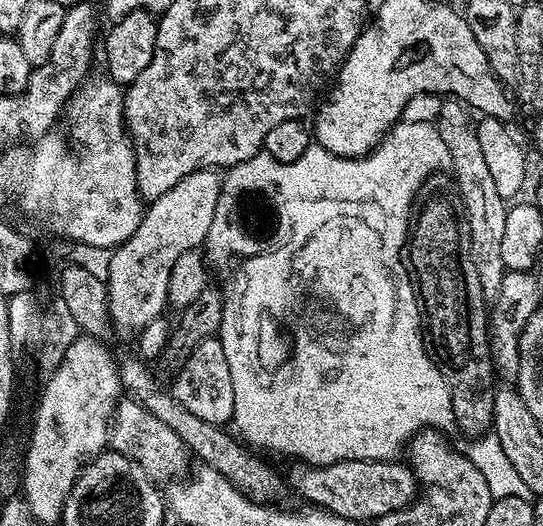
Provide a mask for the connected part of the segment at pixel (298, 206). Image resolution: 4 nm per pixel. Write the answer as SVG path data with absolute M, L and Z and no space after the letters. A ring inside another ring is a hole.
M401 119L397 121L387 133L385 133L383 140L376 146L375 149L372 150L371 153L368 154L367 157L339 157L337 154L326 151L322 146L313 143L309 145L308 150L305 151L299 159L294 159L294 163L278 163L278 159L274 159L272 157L272 169L280 169L280 173L274 173L274 175L272 175L272 173L266 173L266 175L258 173L258 177L260 177L260 179L264 179L264 177L266 177L266 181L270 183L270 187L278 193L278 199L280 199L280 197L284 197L284 209L282 209L282 213L280 213L278 221L274 222L274 229L272 230L272 241L276 242L276 244L278 241L281 241L280 245L273 244L271 247L268 247L273 247L273 249L268 249L265 253L258 254L257 257L248 257L245 259L244 290L241 291L240 298L236 301L236 322L232 325L232 317L226 315L222 319L218 334L220 342L222 343L222 351L226 351L226 361L232 361L232 366L230 366L230 383L234 383L234 415L232 416L232 421L234 422L234 425L237 425L237 427L240 428L241 434L239 433L239 436L243 438L249 446L255 447L257 450L269 449L272 453L281 453L282 456L292 457L288 459L295 459L297 462L305 465L329 465L330 463L338 463L339 461L386 461L395 458L397 456L396 452L398 452L399 449L401 452L401 450L407 446L408 442L411 441L417 433L425 429L445 431L444 429L449 428L451 430L453 426L455 426L456 420L454 419L454 411L452 410L452 393L446 387L446 383L442 379L442 375L434 367L432 360L428 358L426 337L422 332L420 302L416 295L416 287L413 278L410 276L410 270L406 264L405 258L402 256L405 252L406 242L410 232L410 214L413 212L414 202L417 200L418 194L421 190L423 190L425 181L427 181L429 177L439 174L441 170L443 170L440 168L442 168L443 165L445 168L448 164L448 148L446 147L446 143L442 143L442 135L436 129L433 122L427 121L426 123L410 123L409 121ZM266 315L276 317L276 321L284 321L286 328L288 328L288 330L290 330L295 337L308 337L308 339L310 339L310 345L314 345L314 351L312 351L312 349L310 349L310 351L306 351L306 353L300 353L300 351L298 351L298 353L296 353L296 358L292 361L288 361L288 365L284 365L284 369L280 369L280 373L276 373L275 379L273 377L257 378L256 369L254 368L254 355L256 354L256 329L260 329L260 320L262 320Z

